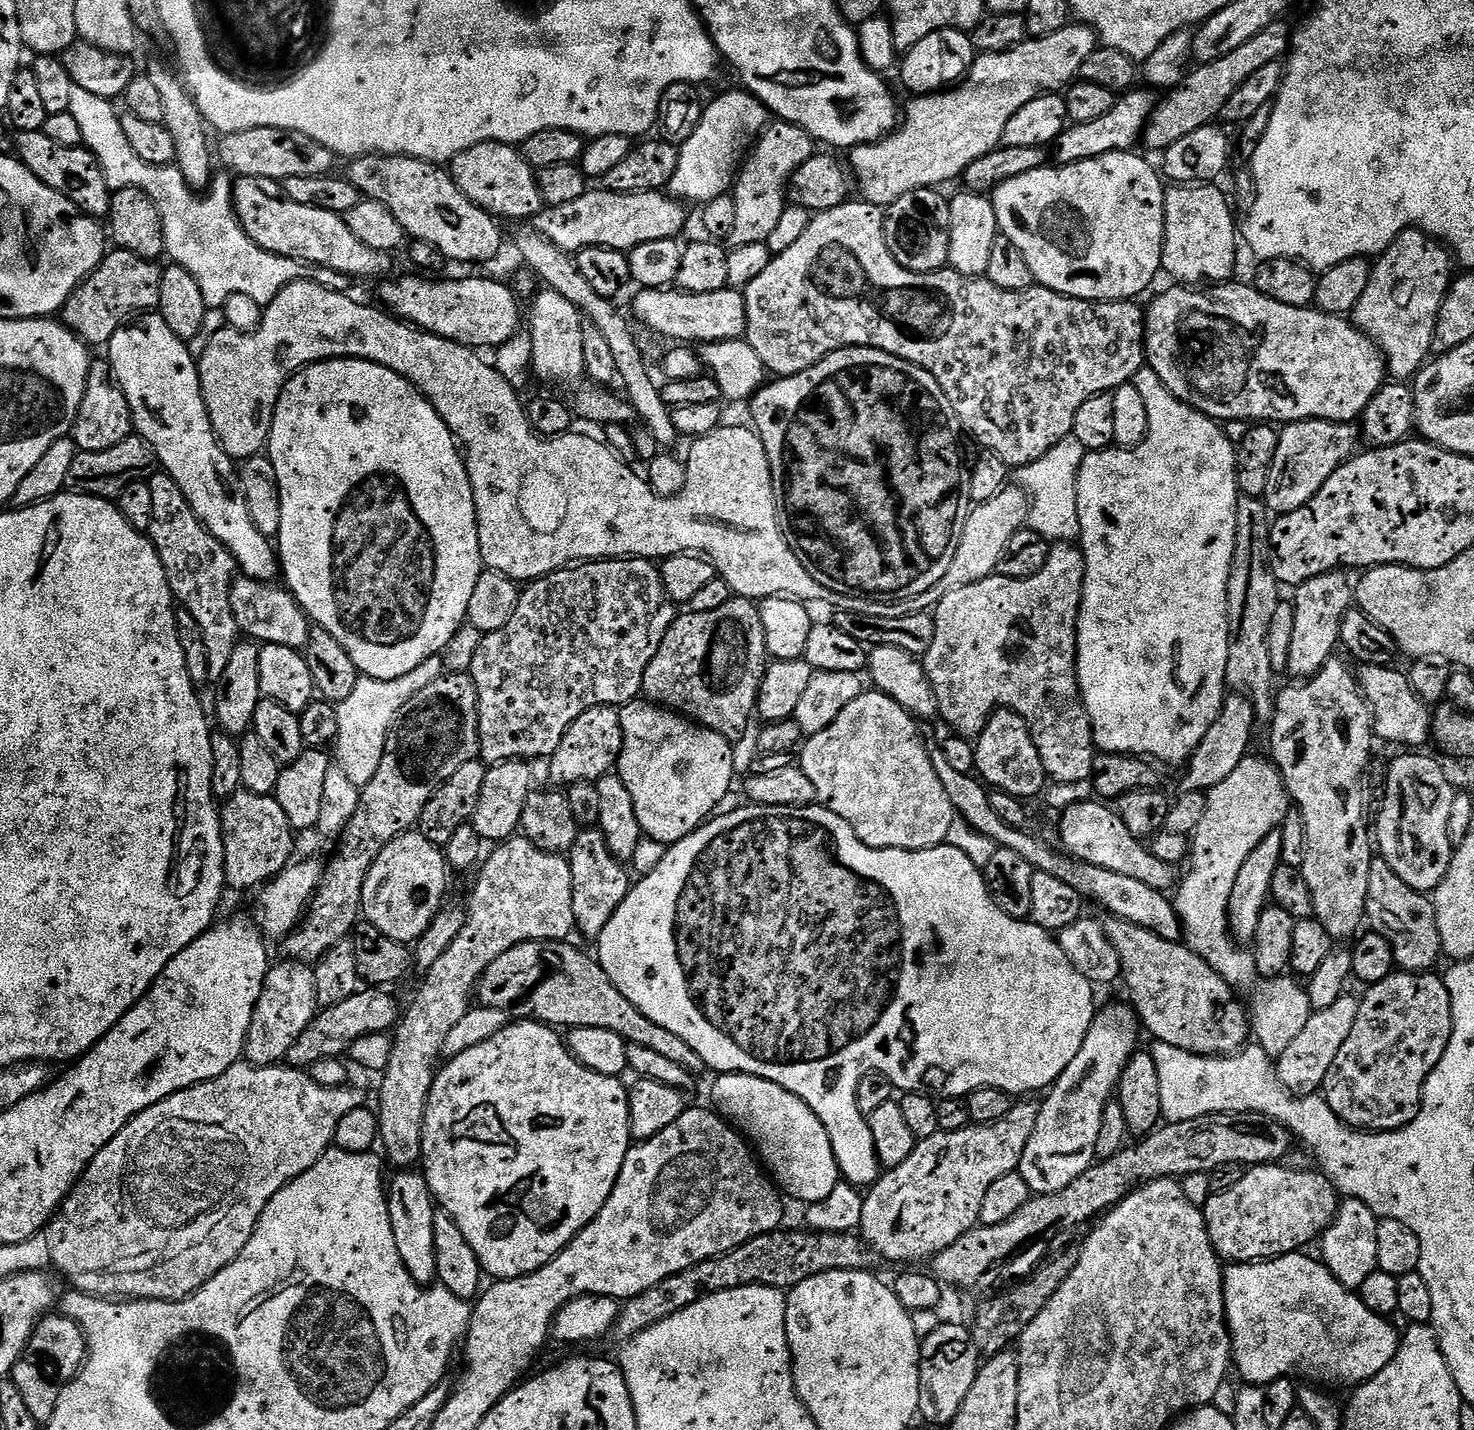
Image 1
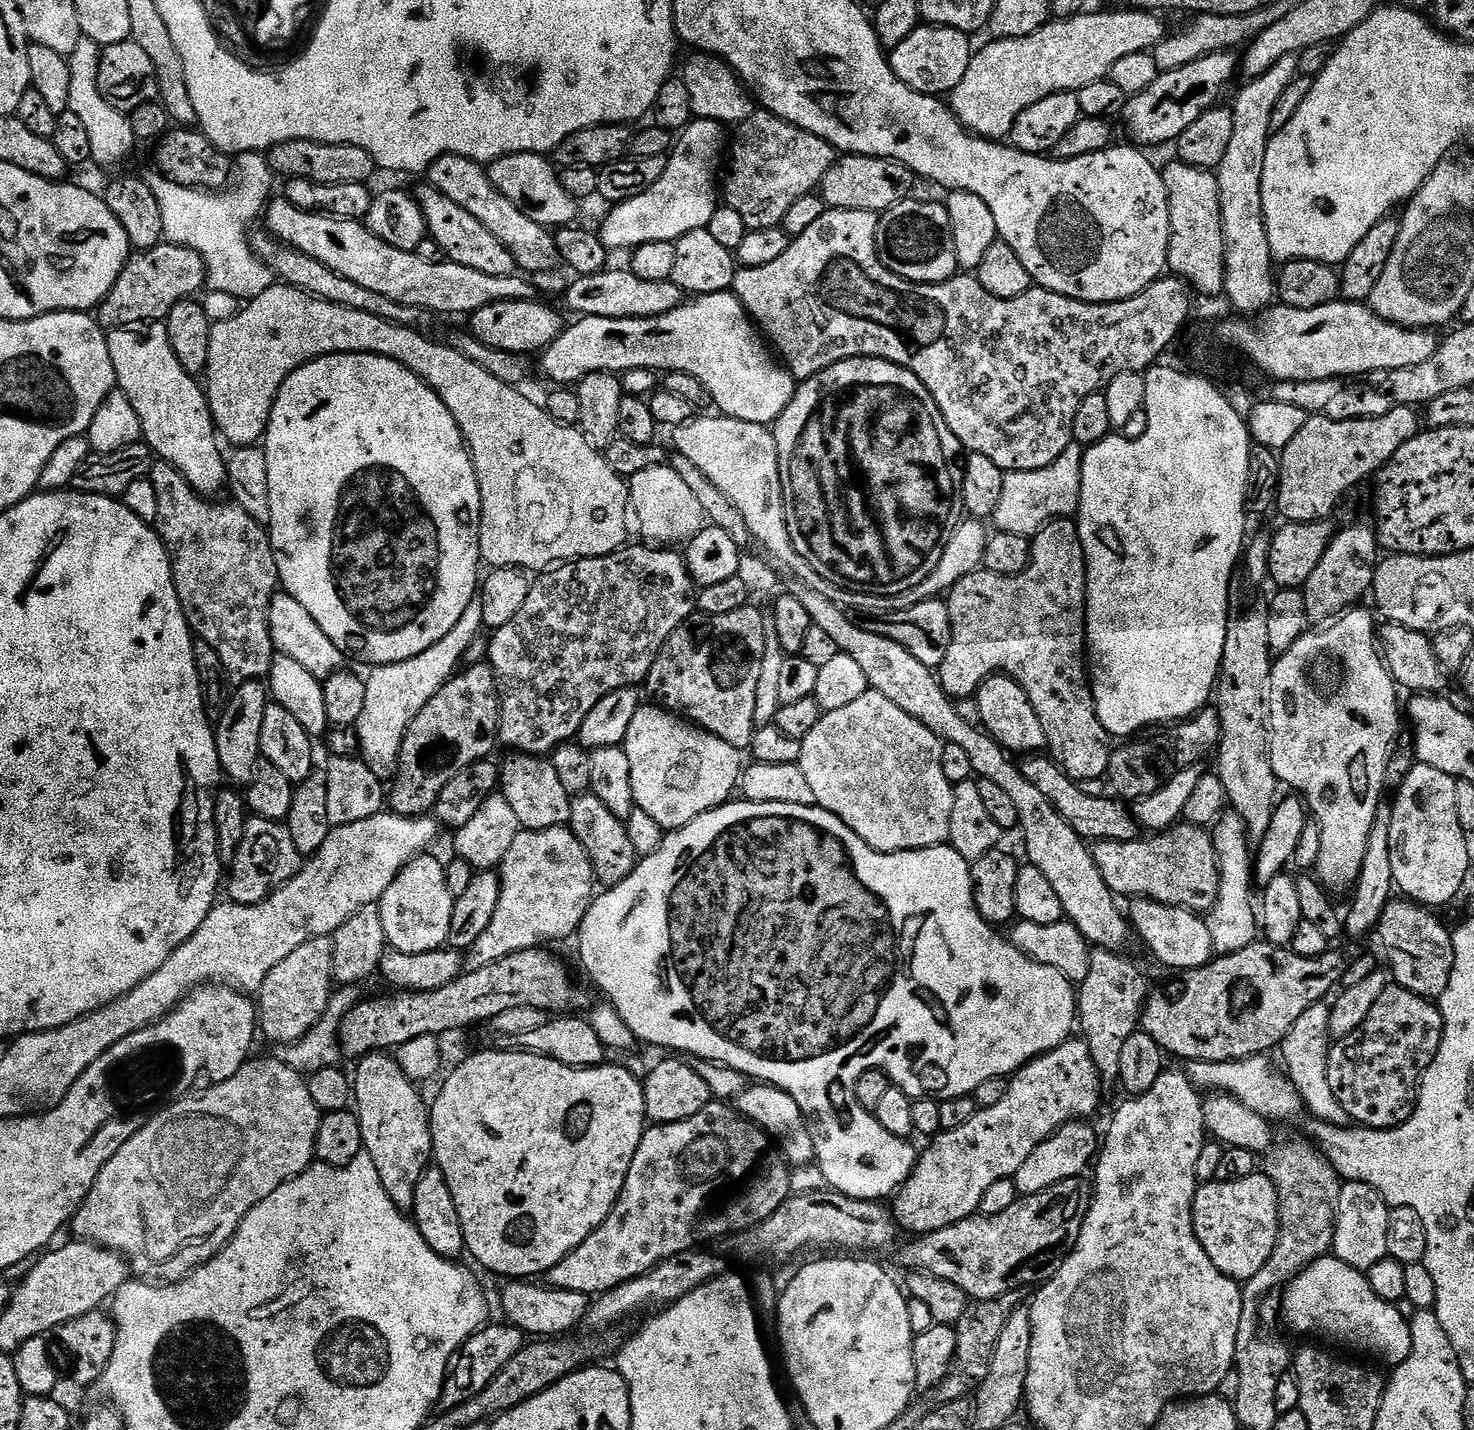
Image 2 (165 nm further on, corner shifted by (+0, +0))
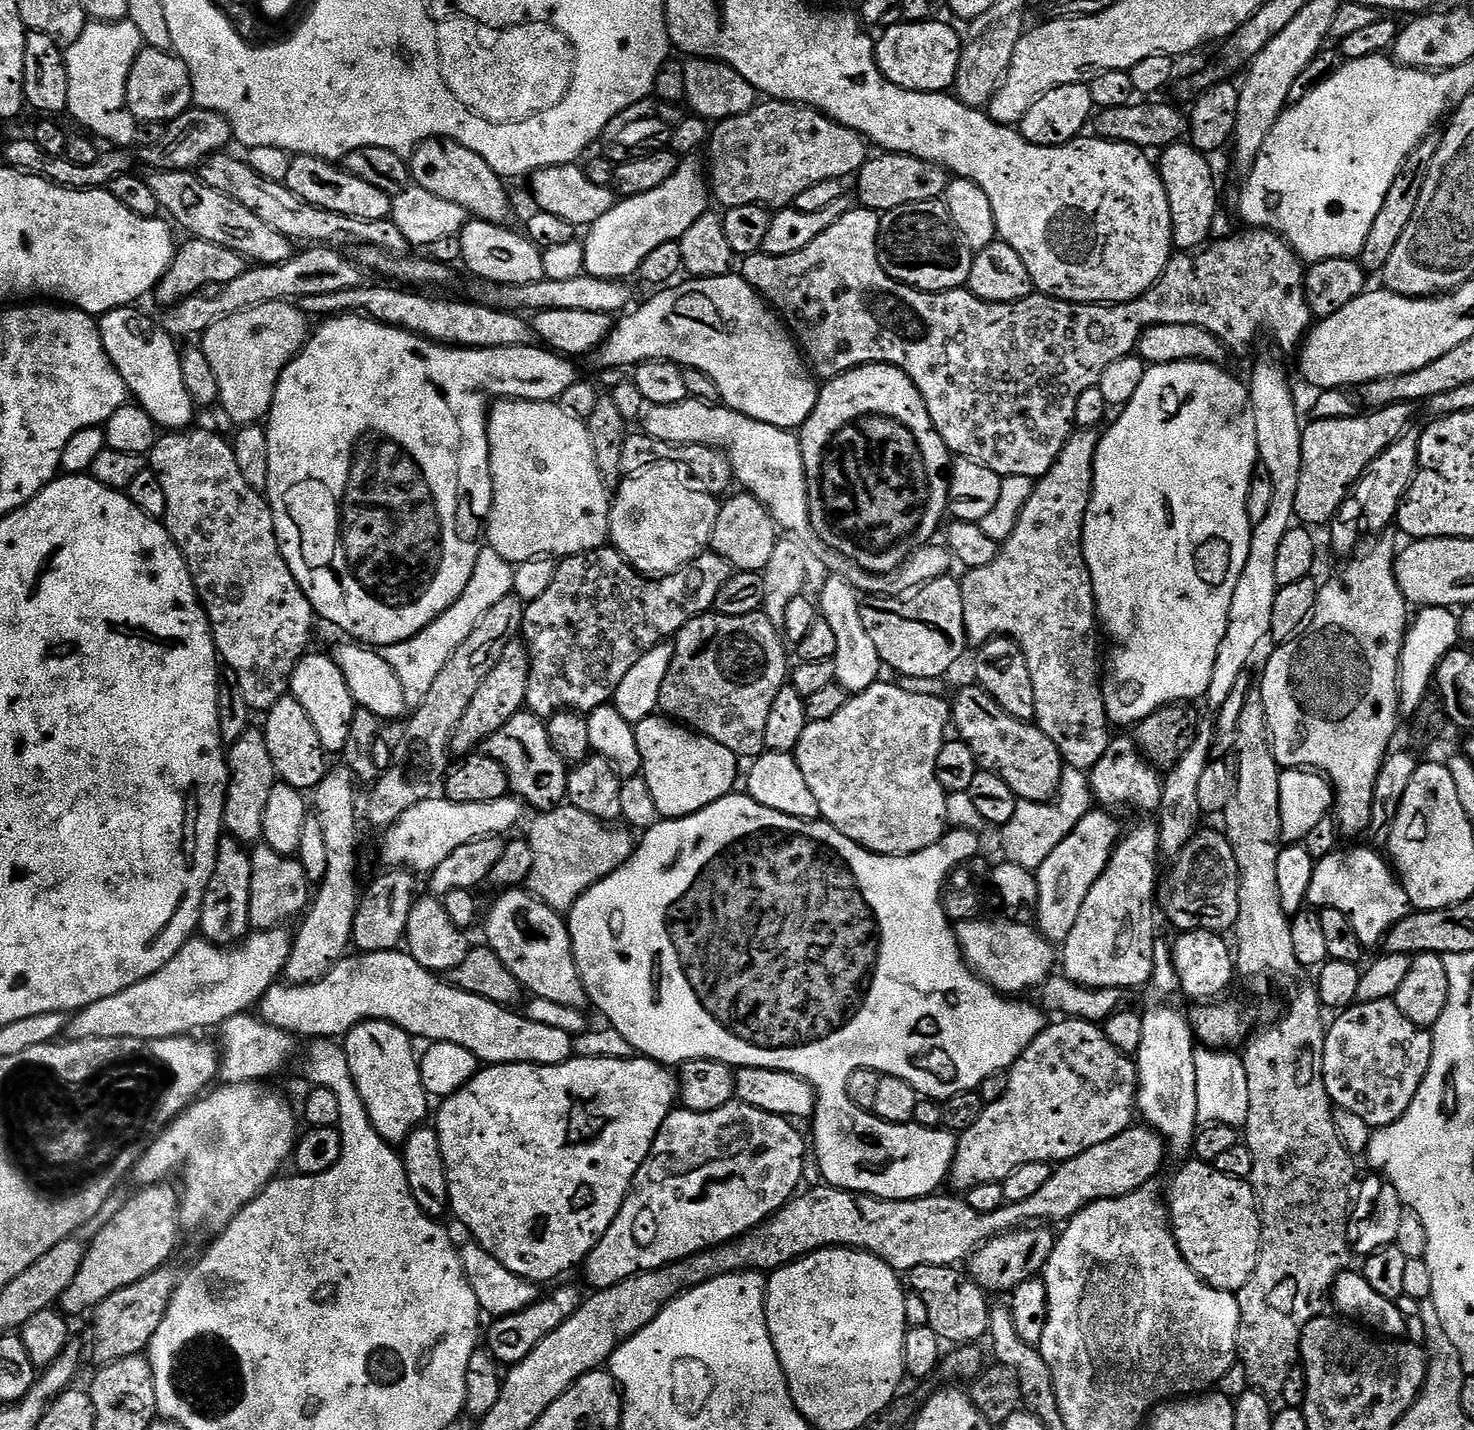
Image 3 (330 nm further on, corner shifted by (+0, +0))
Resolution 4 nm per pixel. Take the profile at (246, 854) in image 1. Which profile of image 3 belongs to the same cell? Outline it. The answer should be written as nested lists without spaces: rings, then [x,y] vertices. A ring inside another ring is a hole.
[[[263,842],[257,843],[251,849],[250,855],[252,857],[252,869],[250,870],[250,922],[252,928],[258,932],[266,932],[270,928],[287,925],[289,923],[287,920],[294,919],[293,921],[295,921],[310,904],[310,882],[306,878],[306,870],[302,870],[299,859],[278,854],[278,850],[270,850],[270,846]]]

